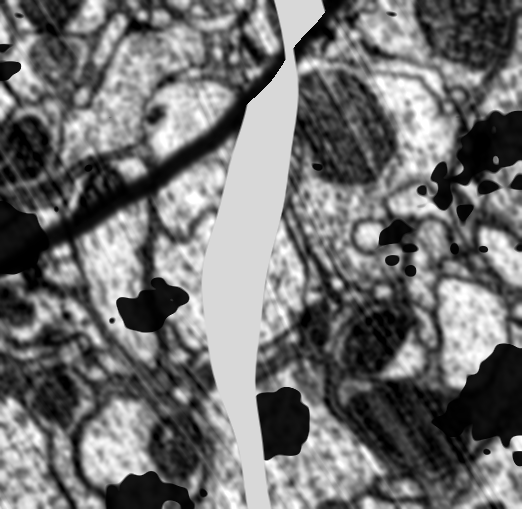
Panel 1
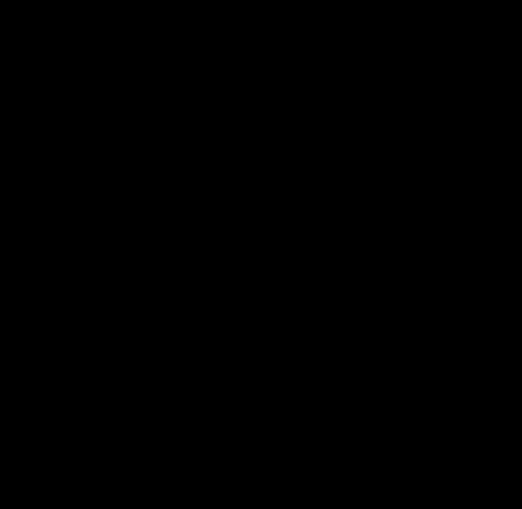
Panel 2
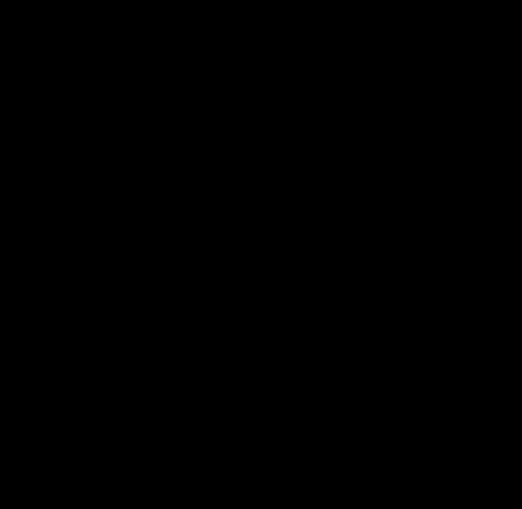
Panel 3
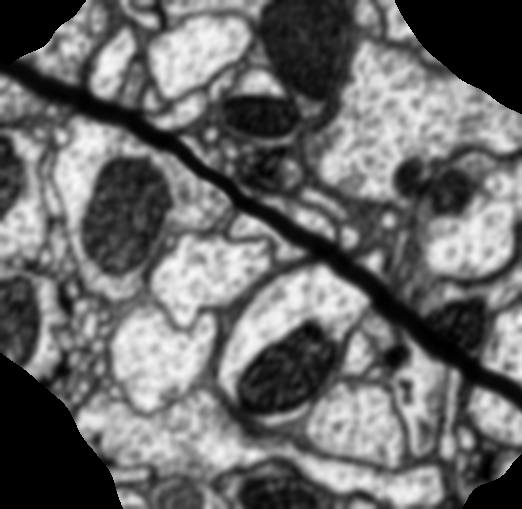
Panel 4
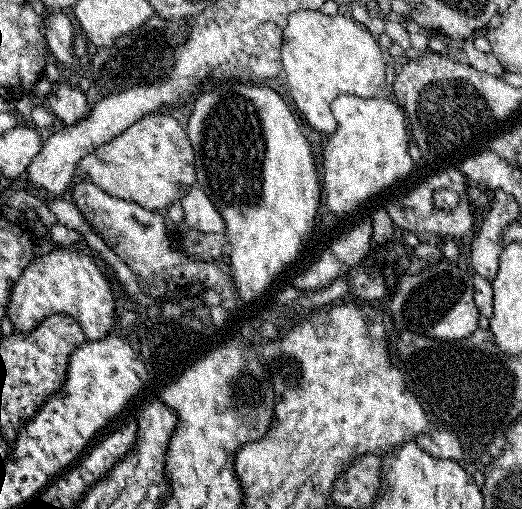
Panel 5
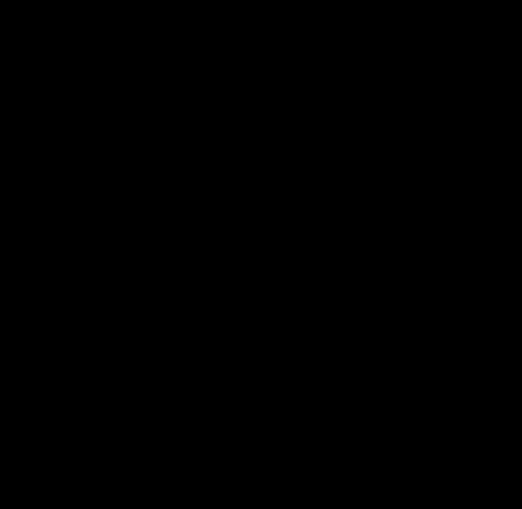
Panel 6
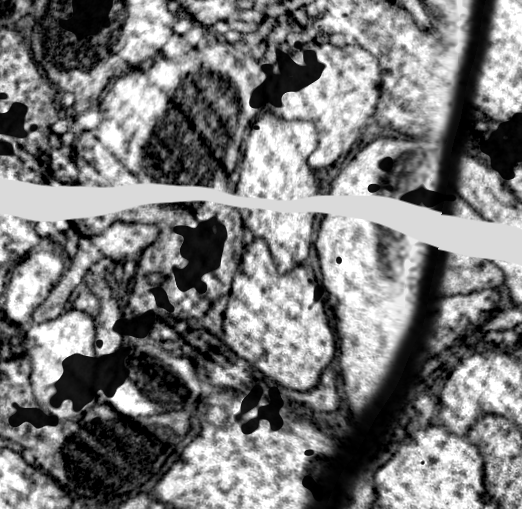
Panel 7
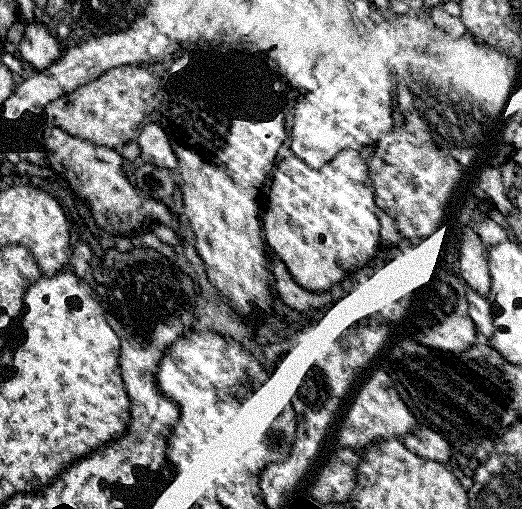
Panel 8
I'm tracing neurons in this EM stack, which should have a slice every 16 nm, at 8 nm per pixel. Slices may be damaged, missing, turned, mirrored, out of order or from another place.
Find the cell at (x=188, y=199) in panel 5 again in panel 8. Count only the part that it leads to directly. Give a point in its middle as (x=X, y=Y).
(x=157, y=152)

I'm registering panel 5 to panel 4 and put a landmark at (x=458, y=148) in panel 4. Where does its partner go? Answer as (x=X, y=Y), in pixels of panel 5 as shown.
(x=277, y=422)

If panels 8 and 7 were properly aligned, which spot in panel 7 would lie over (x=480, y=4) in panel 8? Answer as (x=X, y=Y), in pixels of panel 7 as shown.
(x=153, y=22)

